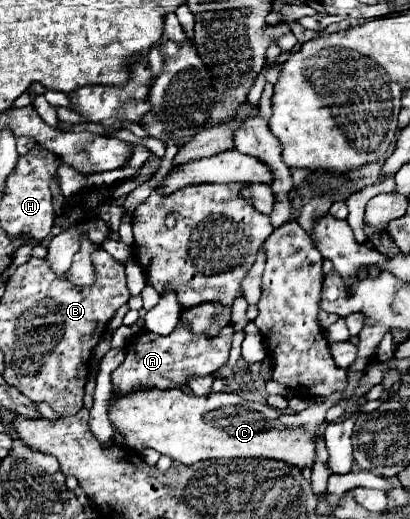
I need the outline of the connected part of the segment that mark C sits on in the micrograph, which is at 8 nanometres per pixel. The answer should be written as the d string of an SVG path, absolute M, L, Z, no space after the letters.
M135 389L127 395L113 391L109 421L133 451L155 449L185 465L203 459L265 457L305 469L313 467L315 459L315 443L311 439L313 423L309 423L307 409L295 415L283 415L279 409L247 401L239 393L197 397L181 389Z

